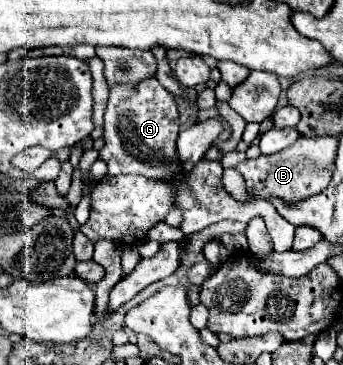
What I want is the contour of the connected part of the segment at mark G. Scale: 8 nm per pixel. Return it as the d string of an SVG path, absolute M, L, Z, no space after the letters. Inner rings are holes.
M155 78L139 86L111 86L103 126L107 144L101 148L101 158L109 166L107 176L143 174L147 178L167 178L179 170L175 150L179 118L175 98Z

